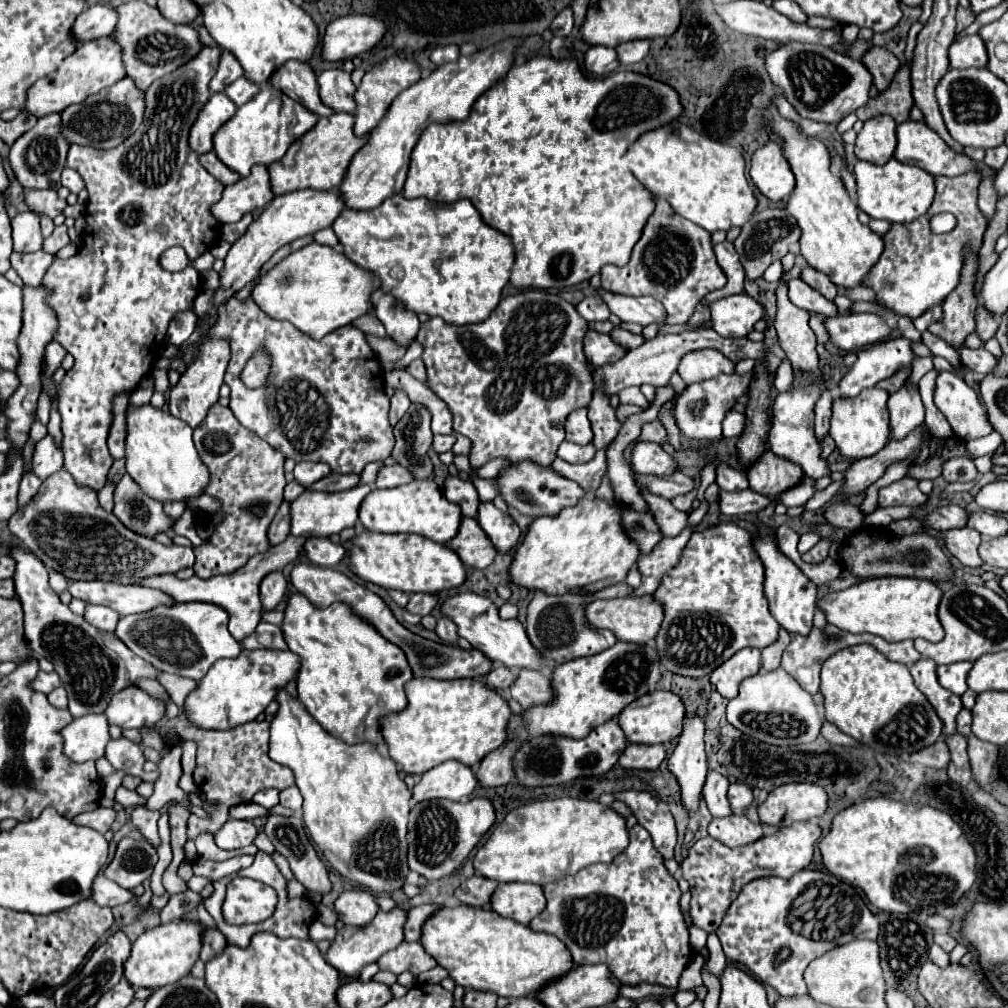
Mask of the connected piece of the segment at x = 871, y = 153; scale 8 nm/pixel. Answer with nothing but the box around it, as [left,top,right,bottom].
[855,115,897,165]

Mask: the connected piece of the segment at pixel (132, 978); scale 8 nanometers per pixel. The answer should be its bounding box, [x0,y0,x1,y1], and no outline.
[123,919,203,991]

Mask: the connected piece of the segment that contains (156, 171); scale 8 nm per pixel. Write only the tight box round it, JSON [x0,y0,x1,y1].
[43,45,225,491]

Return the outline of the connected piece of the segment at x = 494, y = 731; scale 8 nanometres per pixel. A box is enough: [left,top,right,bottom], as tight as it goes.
[381,677,511,775]

